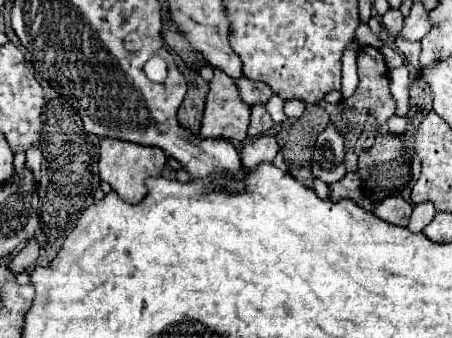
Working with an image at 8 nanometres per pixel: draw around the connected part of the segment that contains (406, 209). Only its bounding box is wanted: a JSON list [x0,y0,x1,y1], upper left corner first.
[374,196,412,226]

